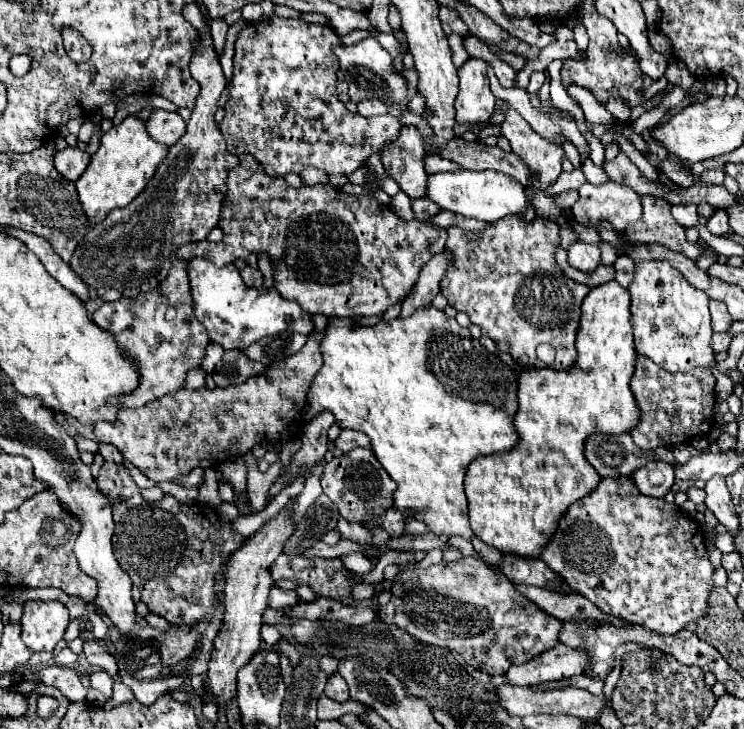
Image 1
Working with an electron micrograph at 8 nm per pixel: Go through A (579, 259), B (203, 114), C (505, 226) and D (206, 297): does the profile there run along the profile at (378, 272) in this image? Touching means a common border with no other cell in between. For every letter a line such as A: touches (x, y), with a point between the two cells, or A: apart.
A: apart
B: touches (225, 189)
C: touches (445, 241)
D: touches (292, 301)

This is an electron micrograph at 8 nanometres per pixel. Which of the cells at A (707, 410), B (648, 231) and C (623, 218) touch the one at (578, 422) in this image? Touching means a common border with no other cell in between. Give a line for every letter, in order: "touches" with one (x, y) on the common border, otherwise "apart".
A: touches (633, 395)
B: apart
C: apart

